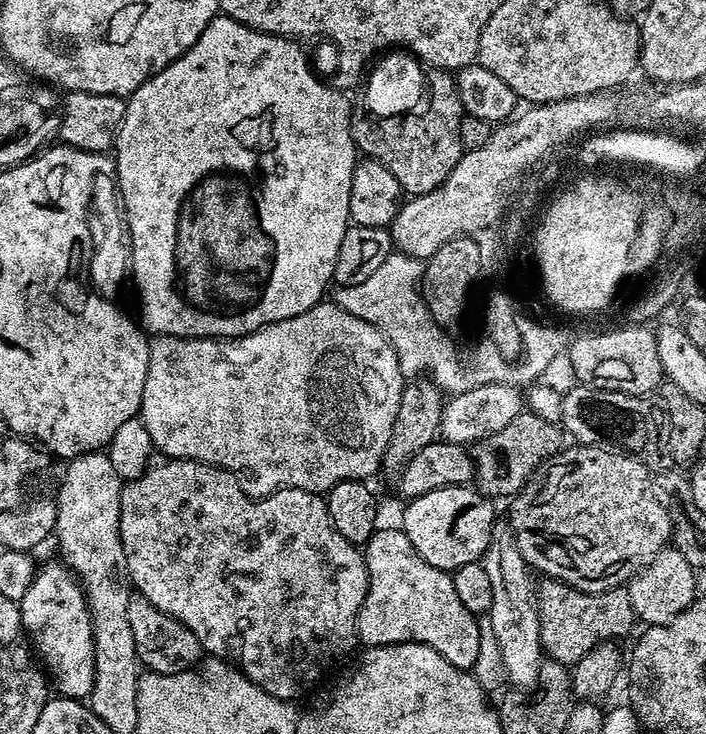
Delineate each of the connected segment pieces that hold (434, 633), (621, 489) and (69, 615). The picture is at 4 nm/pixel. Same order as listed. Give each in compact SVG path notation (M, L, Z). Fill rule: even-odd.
M399 527L383 528L372 533L363 549L364 561L368 567L368 589L360 613L356 616L359 643L364 646L425 644L438 650L438 654L442 654L446 662L471 670L474 662L478 662L480 620L470 610L466 610L466 606L462 606L449 573L430 566L430 562L426 562L426 558L422 558L418 550L414 550L410 538L406 538L406 534Z
M571 446L565 447L556 453L547 464L537 471L536 475L525 484L524 489L511 497L512 509L508 512L507 523L510 525L512 537L516 540L518 550L528 567L537 573L553 580L560 580L579 592L605 592L611 588L621 587L625 582L632 579L633 575L646 567L658 553L664 551L672 538L672 523L668 517L668 510L664 507L653 481L650 479L648 467L640 460L628 455L626 452L617 452L610 448L598 448L595 446Z
M48 564L45 568L43 565L37 571L34 582L30 582L30 590L26 590L24 597L19 600L20 613L24 632L32 639L31 647L39 663L46 669L51 687L59 695L71 700L83 701L91 697L94 686L92 619L88 600L82 594L60 596L61 565L56 564Z

